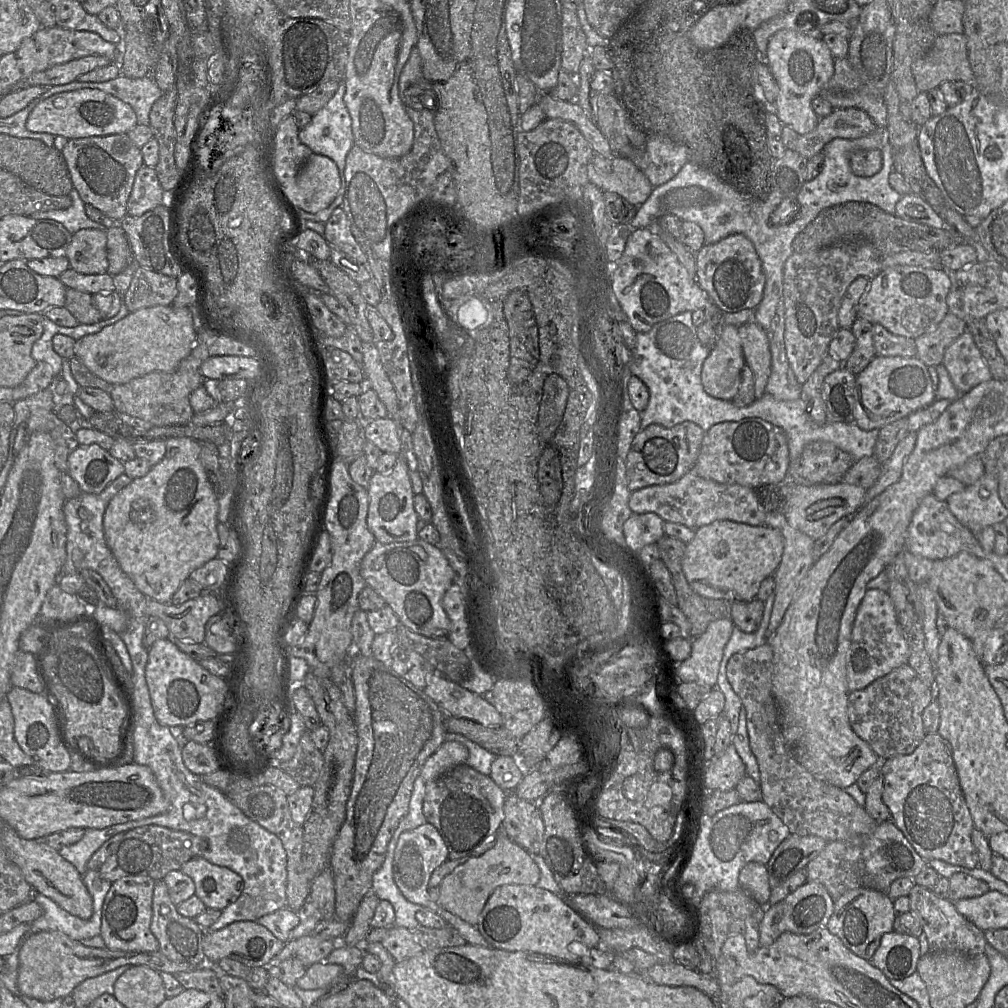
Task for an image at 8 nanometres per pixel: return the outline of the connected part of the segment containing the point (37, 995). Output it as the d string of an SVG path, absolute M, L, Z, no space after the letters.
M41 931L27 935L19 944L17 986L30 998L48 1002L71 995L74 988L88 978L96 977L123 965L145 965L159 972L179 973L194 970L185 962L176 962L157 952L111 950L85 946L60 931Z

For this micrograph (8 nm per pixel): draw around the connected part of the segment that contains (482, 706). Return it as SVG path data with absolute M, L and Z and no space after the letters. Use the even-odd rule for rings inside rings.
M434 672L432 675L428 674L427 685L423 690L424 693L437 704L445 715L469 719L486 727L502 726L500 714L483 698L482 695L471 692L446 677L434 675Z

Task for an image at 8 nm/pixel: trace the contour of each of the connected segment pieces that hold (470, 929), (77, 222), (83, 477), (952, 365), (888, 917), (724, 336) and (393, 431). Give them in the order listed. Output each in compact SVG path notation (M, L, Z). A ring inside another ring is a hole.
M429 822L415 829L403 832L397 841L393 858L393 878L404 897L415 904L428 908L441 916L448 925L455 928L468 944L484 948L492 947L480 934L476 926L442 908L429 898L428 882L432 872L448 860L448 849L438 830Z
M75 188L71 190L69 196L72 204L67 209L35 212L29 217L56 221L72 235L80 229L98 229L107 233L108 228L88 218L85 212L86 203L80 198Z
M98 444L79 445L68 457L69 474L83 493L99 494L124 474L124 463Z
M968 330L945 349L942 365L961 394L993 378L973 335Z
M867 888L849 890L834 901L834 910L826 928L857 956L871 960L879 947L881 937L893 931L897 916L894 904L887 893Z
M725 324L716 328L718 338L703 362L701 382L710 396L732 401L739 390L745 365L742 343L737 326Z
M389 417L377 418L371 421L364 421L364 436L366 441L371 441L382 452L398 454L401 450L400 428L402 428L402 425L400 424L400 419L399 423L396 423L392 418Z

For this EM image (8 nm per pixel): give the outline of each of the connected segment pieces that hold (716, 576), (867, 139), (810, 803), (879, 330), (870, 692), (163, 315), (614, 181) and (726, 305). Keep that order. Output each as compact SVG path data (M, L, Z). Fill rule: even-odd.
M719 520L695 529L694 538L686 544L682 570L690 587L703 597L750 602L761 582L775 573L783 553L784 538L778 530Z
M877 127L872 133L856 139L836 138L825 145L822 154L824 155L824 162L820 173L812 180L806 181L803 184L796 196L796 201L787 201L783 208L776 209L771 215L771 222L779 224L781 222L779 212L782 212L783 209L783 214L785 215L788 205L791 204L787 212L792 217L787 217L789 219L787 223L778 228L778 232L782 232L778 233L778 237L790 237L790 235L793 235L788 245L791 249L791 254L794 252L792 243L795 237L817 217L822 209L847 201L864 201L872 203L890 214L894 214L896 204L902 197L889 183L889 175L894 171L893 149L887 139L885 128ZM868 149L881 150L882 168L878 173L870 177L856 176L850 167L850 154L856 150ZM794 202L797 202L801 207L799 214L797 214L797 204Z
M770 644L735 653L726 668L729 683L746 710L750 748L759 766L764 801L788 827L790 833L819 836L827 842L862 842L877 822L844 789L816 779L795 758L785 740L781 717L772 693L773 649Z
M879 323L873 324L873 344L880 356L916 357L917 354L915 339L895 335Z
M904 664L866 688L849 692L847 714L855 734L865 741L880 759L885 760L911 754L917 748L927 734L923 726L922 713L933 700L934 688L926 685L908 664Z
M153 306L130 312L112 325L104 327L97 333L86 335L76 341L74 354L97 377L109 384L125 384L132 379L151 372L172 372L192 351L197 339L195 320L189 307Z
M615 154L610 174L598 170L591 162L587 166L587 176L589 182L602 191L614 192L634 207L640 207L654 188L632 160Z
M731 234L716 243L704 244L695 253L695 258L696 281L721 312L737 312L758 306L763 296L765 275L754 245L745 235Z

